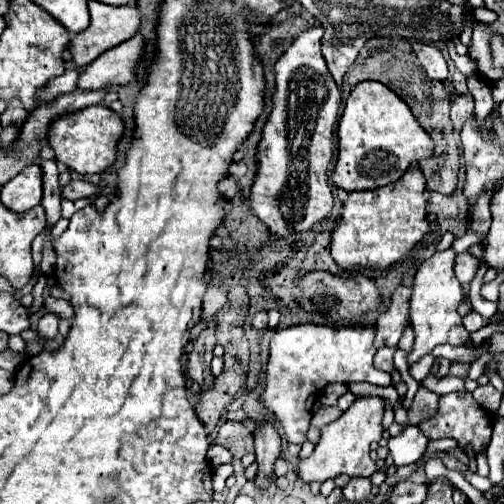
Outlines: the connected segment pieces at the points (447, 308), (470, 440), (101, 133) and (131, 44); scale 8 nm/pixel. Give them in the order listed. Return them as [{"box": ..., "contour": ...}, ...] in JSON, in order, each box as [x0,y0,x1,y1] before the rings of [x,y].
[{"box":[407,250,469,364],"contour":[[[443,250],[435,252],[429,260],[425,260],[413,280],[413,294],[411,294],[411,308],[409,308],[409,320],[415,332],[413,350],[407,354],[407,364],[419,362],[425,354],[431,354],[431,350],[439,344],[453,344],[463,346],[469,340],[469,332],[463,328],[463,320],[455,312],[455,304],[463,300],[463,288],[459,280],[455,280],[453,274],[453,260],[455,252]]]},{"box":[419,392,491,456],"contour":[[[451,392],[439,398],[439,406],[437,406],[437,414],[425,422],[419,424],[421,432],[429,438],[429,440],[439,440],[439,438],[453,438],[457,440],[459,448],[465,450],[467,446],[473,448],[473,454],[477,456],[479,452],[483,452],[489,442],[491,442],[491,416],[487,414],[487,410],[483,406],[479,406],[475,402],[475,398],[469,392]]]},{"box":[47,104,123,174],"contour":[[[95,104],[87,106],[75,114],[61,114],[53,118],[47,142],[55,150],[57,162],[63,162],[69,170],[77,174],[101,174],[115,162],[117,142],[123,136],[123,120],[113,110]]]},{"box":[77,36,143,90],"contour":[[[135,36],[127,42],[103,52],[79,74],[77,86],[81,90],[105,90],[135,80],[135,66],[143,56],[143,38]]]}]

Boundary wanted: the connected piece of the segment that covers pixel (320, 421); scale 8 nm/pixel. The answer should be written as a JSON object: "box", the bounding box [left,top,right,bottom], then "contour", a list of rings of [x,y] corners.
{"box":[307,406,343,444],"contour":[[[319,406],[315,412],[313,412],[313,420],[311,420],[311,426],[309,426],[309,432],[307,432],[307,440],[317,444],[319,440],[319,432],[325,424],[337,420],[343,412],[337,408],[337,406]]]}

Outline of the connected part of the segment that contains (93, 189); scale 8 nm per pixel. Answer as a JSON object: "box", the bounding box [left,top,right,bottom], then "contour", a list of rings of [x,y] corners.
{"box":[61,180,99,200],"contour":[[[71,180],[67,186],[61,188],[61,196],[67,200],[79,200],[79,198],[93,198],[99,194],[99,186],[85,182],[85,180]]]}

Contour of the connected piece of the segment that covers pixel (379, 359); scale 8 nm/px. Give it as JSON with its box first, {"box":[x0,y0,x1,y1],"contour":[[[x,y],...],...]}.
{"box":[375,348,395,372],"contour":[[[383,348],[383,350],[377,350],[375,354],[375,366],[383,372],[393,372],[393,354],[395,354],[395,348]]]}

